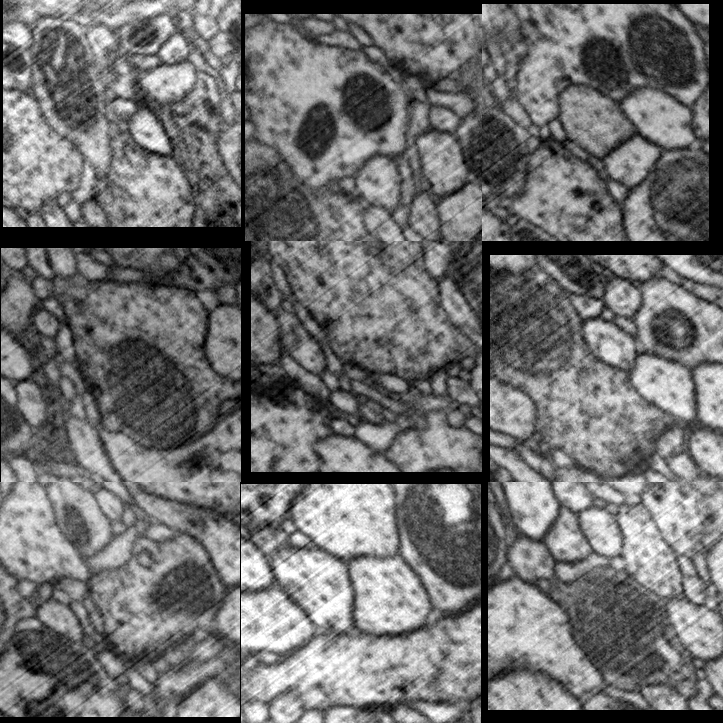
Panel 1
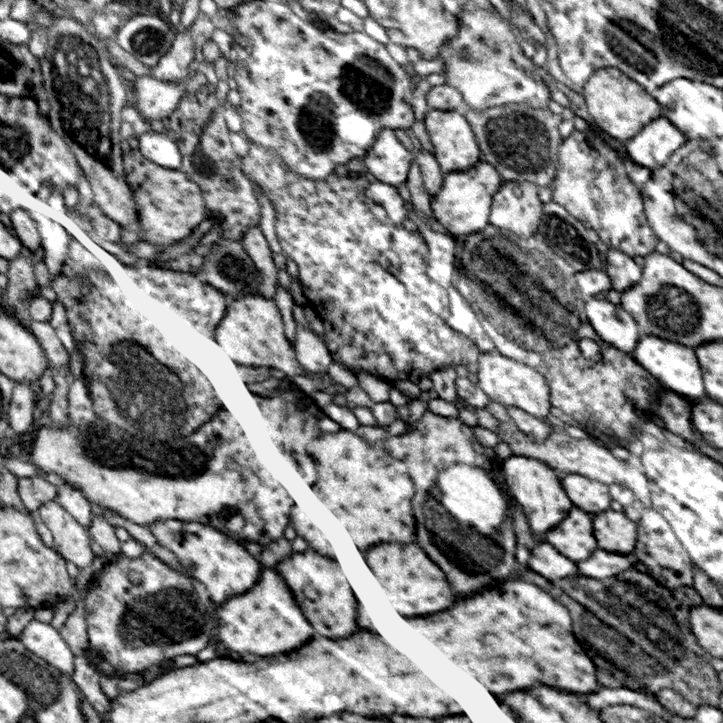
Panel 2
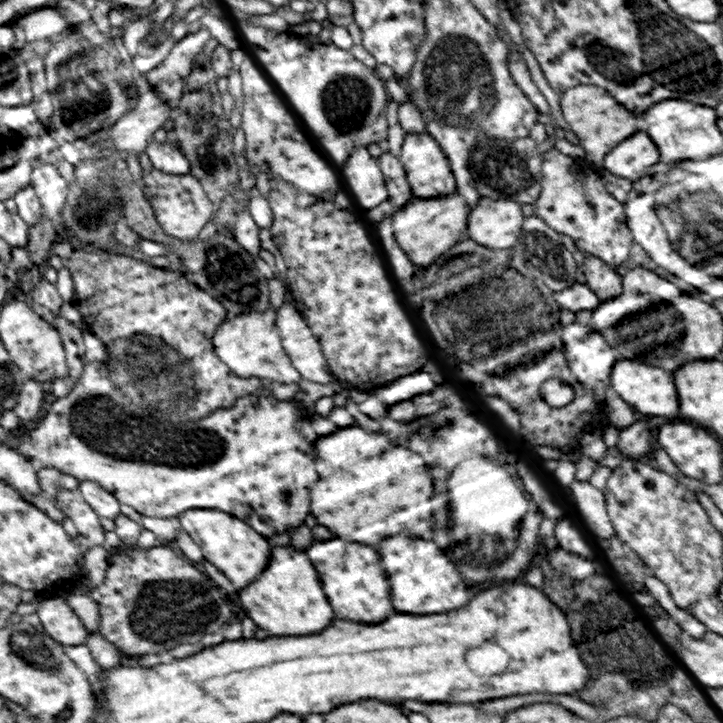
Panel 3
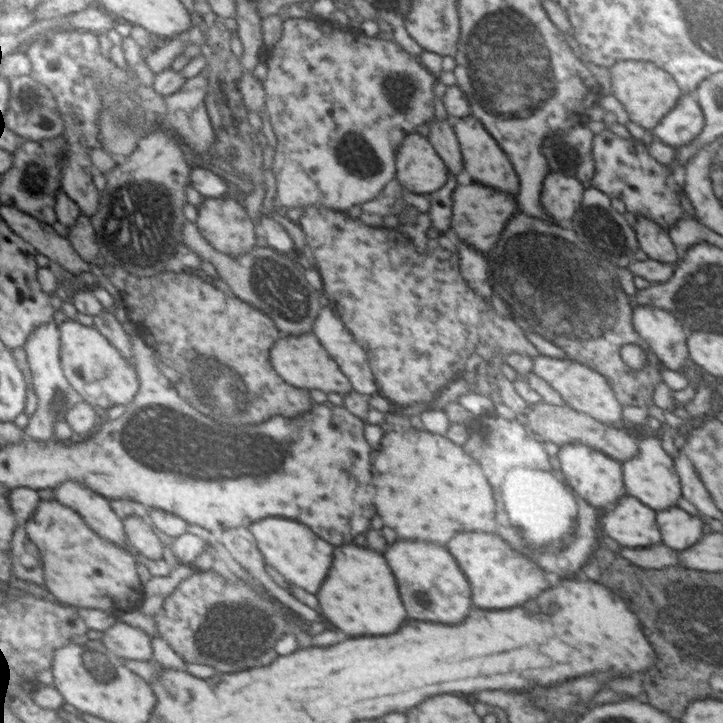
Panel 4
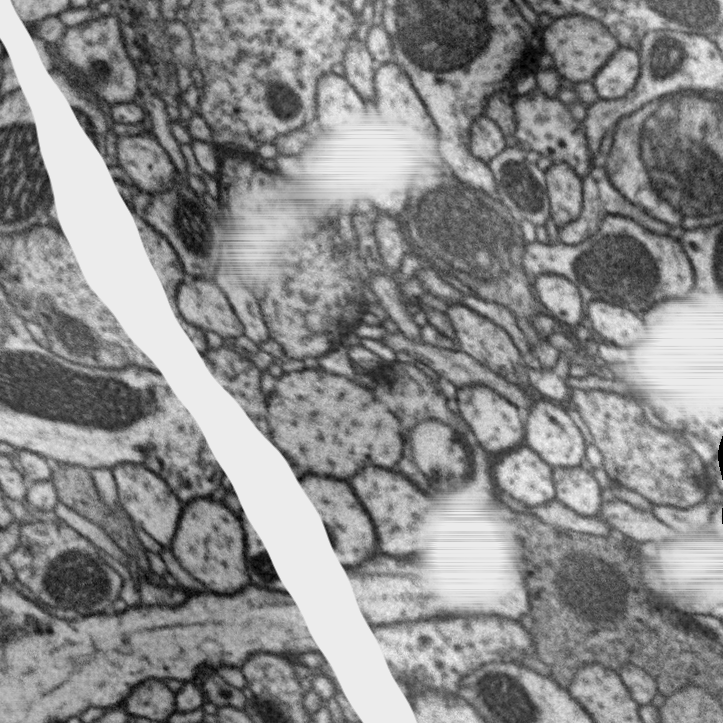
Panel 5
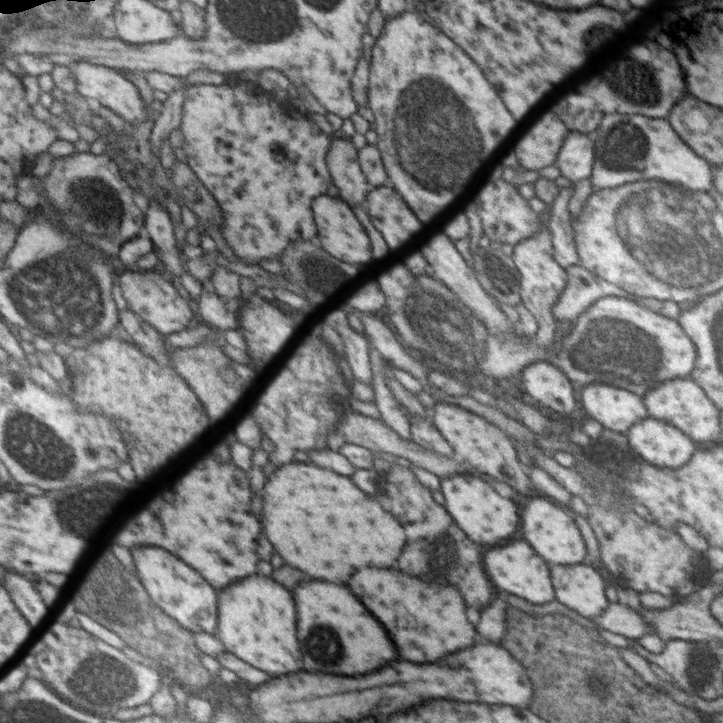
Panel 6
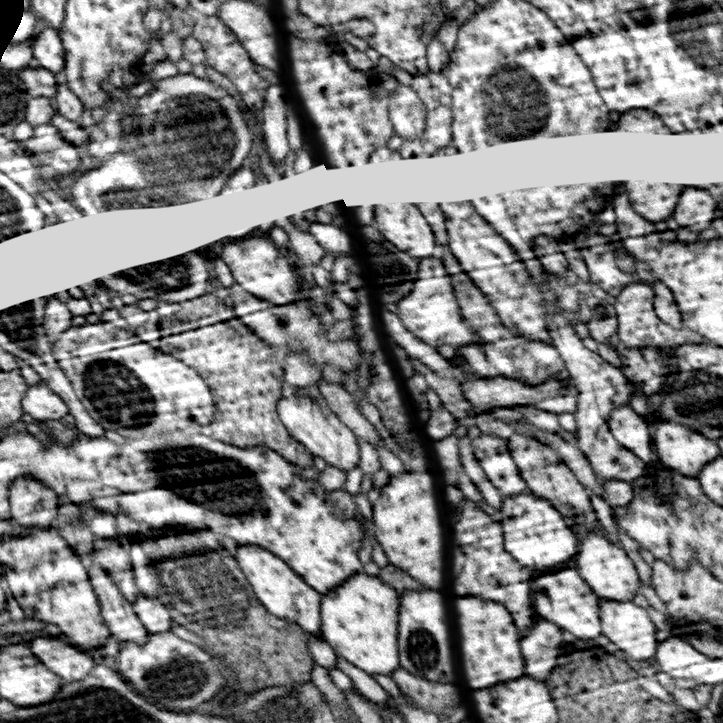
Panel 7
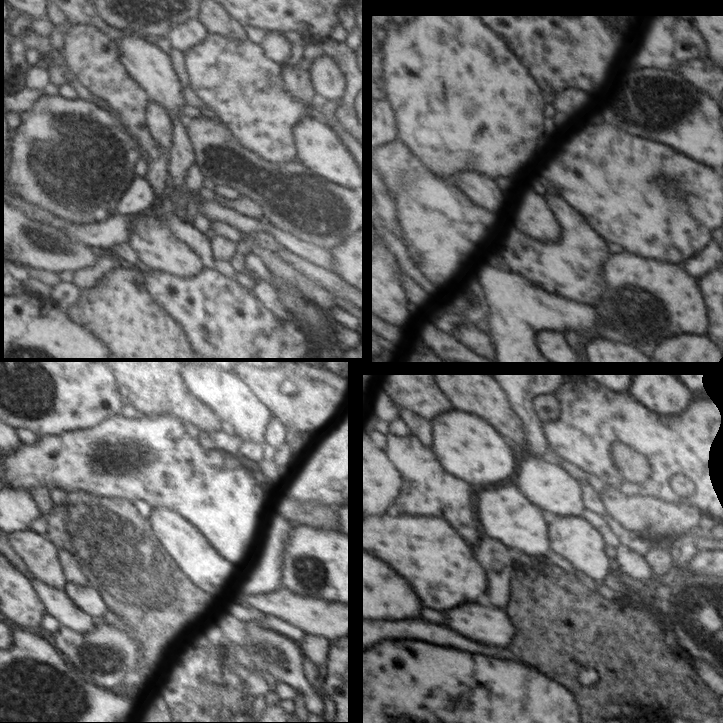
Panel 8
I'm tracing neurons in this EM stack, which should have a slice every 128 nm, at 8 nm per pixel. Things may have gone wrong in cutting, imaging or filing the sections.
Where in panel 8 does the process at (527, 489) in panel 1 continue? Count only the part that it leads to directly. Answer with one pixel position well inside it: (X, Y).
(467, 446)

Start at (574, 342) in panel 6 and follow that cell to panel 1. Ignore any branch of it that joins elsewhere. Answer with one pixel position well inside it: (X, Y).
(672, 324)

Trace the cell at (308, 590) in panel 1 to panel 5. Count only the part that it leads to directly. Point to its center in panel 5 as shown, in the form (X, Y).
(332, 529)

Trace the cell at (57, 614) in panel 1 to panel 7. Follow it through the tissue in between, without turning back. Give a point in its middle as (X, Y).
(67, 661)

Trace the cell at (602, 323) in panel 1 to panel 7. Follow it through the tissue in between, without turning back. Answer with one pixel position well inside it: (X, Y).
(627, 427)

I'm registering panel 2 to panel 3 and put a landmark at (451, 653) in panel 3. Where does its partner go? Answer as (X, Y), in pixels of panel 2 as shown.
(452, 650)

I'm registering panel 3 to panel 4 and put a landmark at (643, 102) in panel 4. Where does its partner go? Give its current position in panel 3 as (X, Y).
(594, 129)

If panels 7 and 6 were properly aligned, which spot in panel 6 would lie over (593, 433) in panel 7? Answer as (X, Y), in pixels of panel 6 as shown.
(520, 398)

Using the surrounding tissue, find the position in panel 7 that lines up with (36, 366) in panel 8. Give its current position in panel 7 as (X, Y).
(142, 382)

